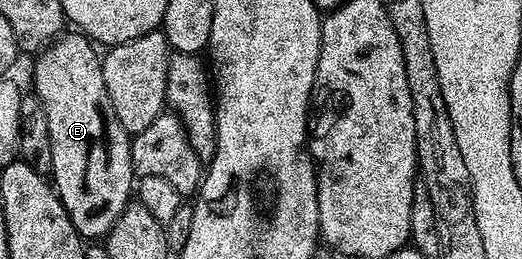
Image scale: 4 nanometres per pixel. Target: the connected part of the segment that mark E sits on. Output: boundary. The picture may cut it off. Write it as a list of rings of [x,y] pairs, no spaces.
[[[64,32],[34,59],[33,93],[41,100],[45,116],[49,116],[49,136],[53,144],[53,164],[49,178],[73,228],[84,240],[106,239],[113,224],[133,198],[131,138],[113,112],[105,88],[101,54],[94,49],[98,50],[86,34]]]

